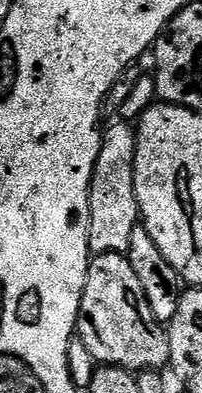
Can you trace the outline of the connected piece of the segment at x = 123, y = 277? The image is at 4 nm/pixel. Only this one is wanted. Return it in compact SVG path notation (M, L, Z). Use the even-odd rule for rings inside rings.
M94 255L78 314L77 338L84 341L95 364L125 367L141 373L165 368L170 362L170 341L163 324L149 308L140 280L126 255Z

